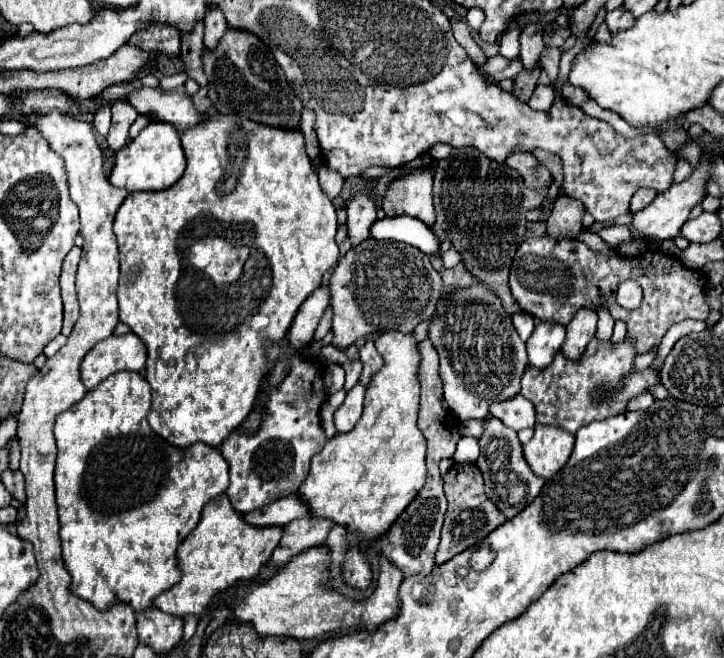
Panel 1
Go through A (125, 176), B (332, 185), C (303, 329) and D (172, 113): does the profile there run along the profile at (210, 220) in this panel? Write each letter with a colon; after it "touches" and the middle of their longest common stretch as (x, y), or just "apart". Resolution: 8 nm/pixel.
A: touches (177, 179)
B: touches (321, 185)
C: touches (299, 308)
D: touches (193, 125)

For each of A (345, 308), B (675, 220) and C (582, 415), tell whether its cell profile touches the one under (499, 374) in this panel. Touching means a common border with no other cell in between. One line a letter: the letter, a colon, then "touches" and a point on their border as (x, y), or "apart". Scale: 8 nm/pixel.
A: touches (437, 305)
B: apart
C: touches (521, 379)

